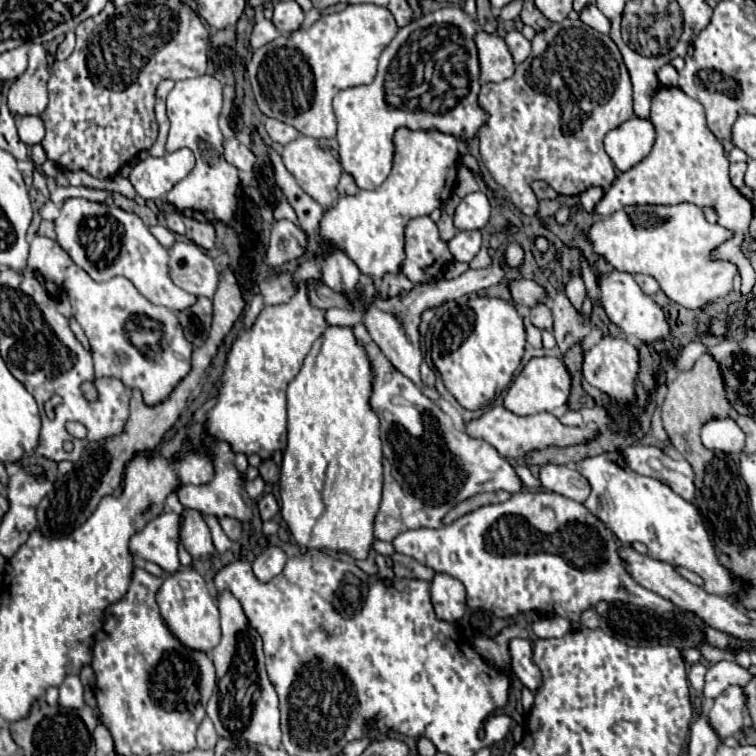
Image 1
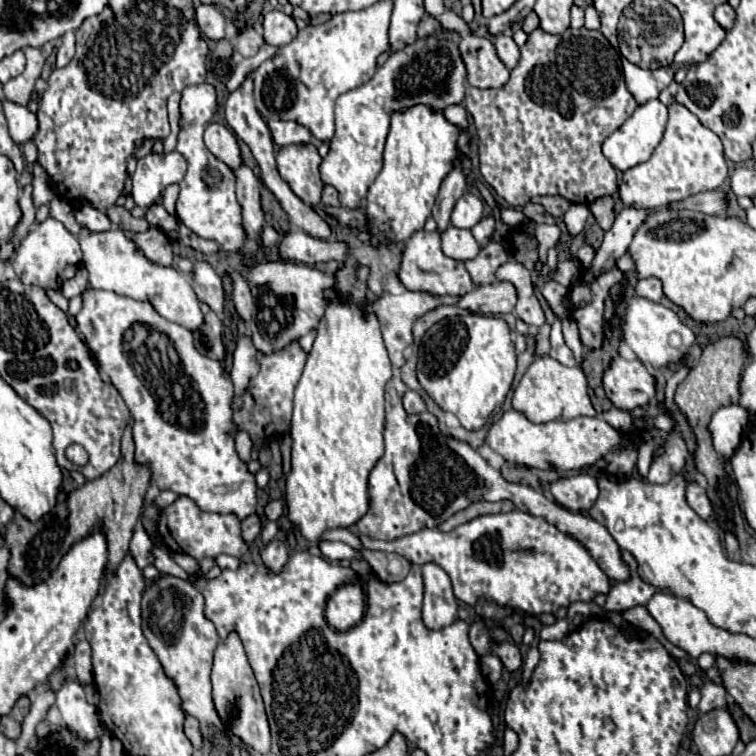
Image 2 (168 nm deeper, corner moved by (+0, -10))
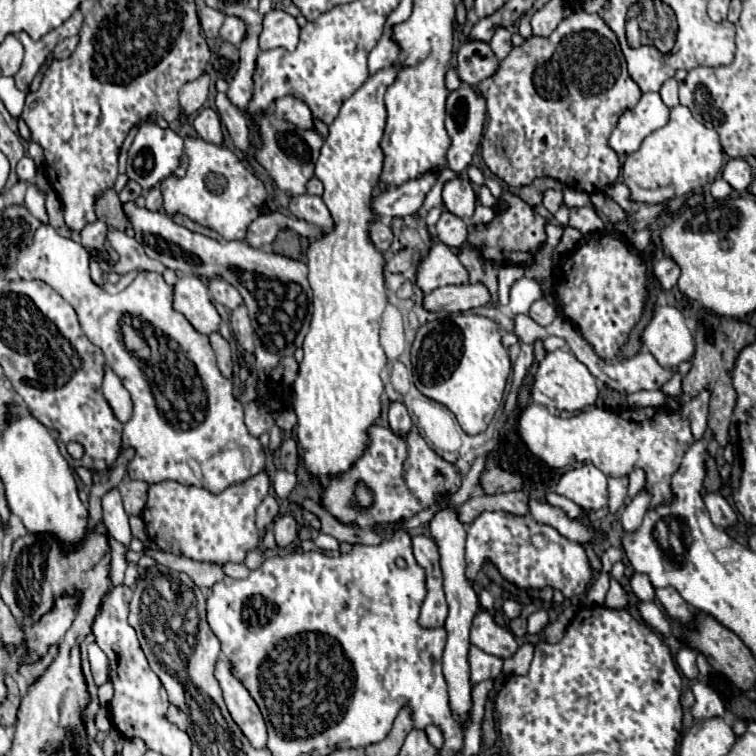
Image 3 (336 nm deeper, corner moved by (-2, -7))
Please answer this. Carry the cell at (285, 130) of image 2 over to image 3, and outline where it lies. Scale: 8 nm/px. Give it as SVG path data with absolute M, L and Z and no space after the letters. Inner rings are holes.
M295 97L277 99L275 105L273 105L273 113L275 113L277 119L295 123L295 125L301 127L301 129L315 129L315 125L313 125L313 115L311 115L309 107L307 107L303 101L295 99Z

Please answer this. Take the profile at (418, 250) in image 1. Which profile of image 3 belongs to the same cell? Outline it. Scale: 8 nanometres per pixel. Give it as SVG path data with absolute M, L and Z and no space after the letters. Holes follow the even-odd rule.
M435 239L429 253L421 259L421 263L417 267L415 283L425 295L429 295L431 291L445 287L445 285L469 283L469 273L459 263L459 259L451 251L451 247L447 247L445 243L439 243L439 239Z

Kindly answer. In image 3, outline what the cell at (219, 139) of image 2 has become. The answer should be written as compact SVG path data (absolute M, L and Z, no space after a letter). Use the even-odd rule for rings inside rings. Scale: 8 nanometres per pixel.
M203 109L195 117L195 131L199 137L207 143L213 145L223 145L223 129L221 129L221 119L213 109Z

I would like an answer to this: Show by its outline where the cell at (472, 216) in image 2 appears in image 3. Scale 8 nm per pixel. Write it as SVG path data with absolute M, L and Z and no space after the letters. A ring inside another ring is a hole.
M459 175L445 183L443 203L445 203L447 211L451 211L453 215L469 221L475 213L475 201L477 201L477 197L475 197L475 191L473 191L467 175Z

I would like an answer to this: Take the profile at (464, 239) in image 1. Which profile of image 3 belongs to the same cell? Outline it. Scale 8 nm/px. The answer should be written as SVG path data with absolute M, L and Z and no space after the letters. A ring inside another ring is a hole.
M443 211L435 227L437 227L439 239L441 239L445 245L449 245L449 247L453 247L453 249L459 249L459 247L465 245L467 235L469 235L469 227L467 227L467 223L465 223L463 219L451 215L449 211Z

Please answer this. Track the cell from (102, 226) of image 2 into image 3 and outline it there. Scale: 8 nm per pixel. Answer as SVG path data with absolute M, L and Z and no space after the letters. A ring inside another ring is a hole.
M103 221L87 223L87 227L83 227L83 231L81 231L81 245L83 245L87 251L99 249L99 247L105 245L107 233L109 233L107 223L103 223Z

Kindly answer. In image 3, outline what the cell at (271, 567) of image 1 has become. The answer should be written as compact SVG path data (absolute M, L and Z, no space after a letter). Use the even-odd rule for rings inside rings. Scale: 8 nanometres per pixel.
M291 515L275 519L275 543L277 547L287 547L297 537L297 523Z

